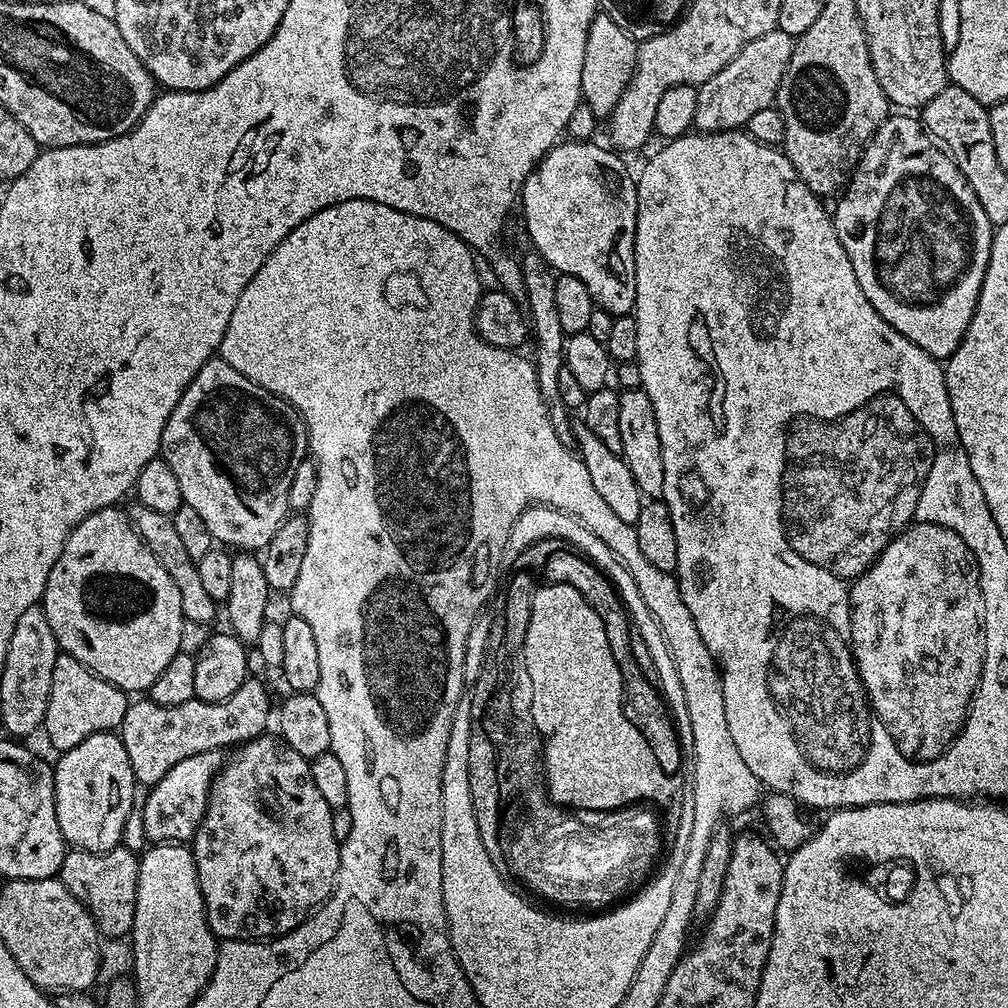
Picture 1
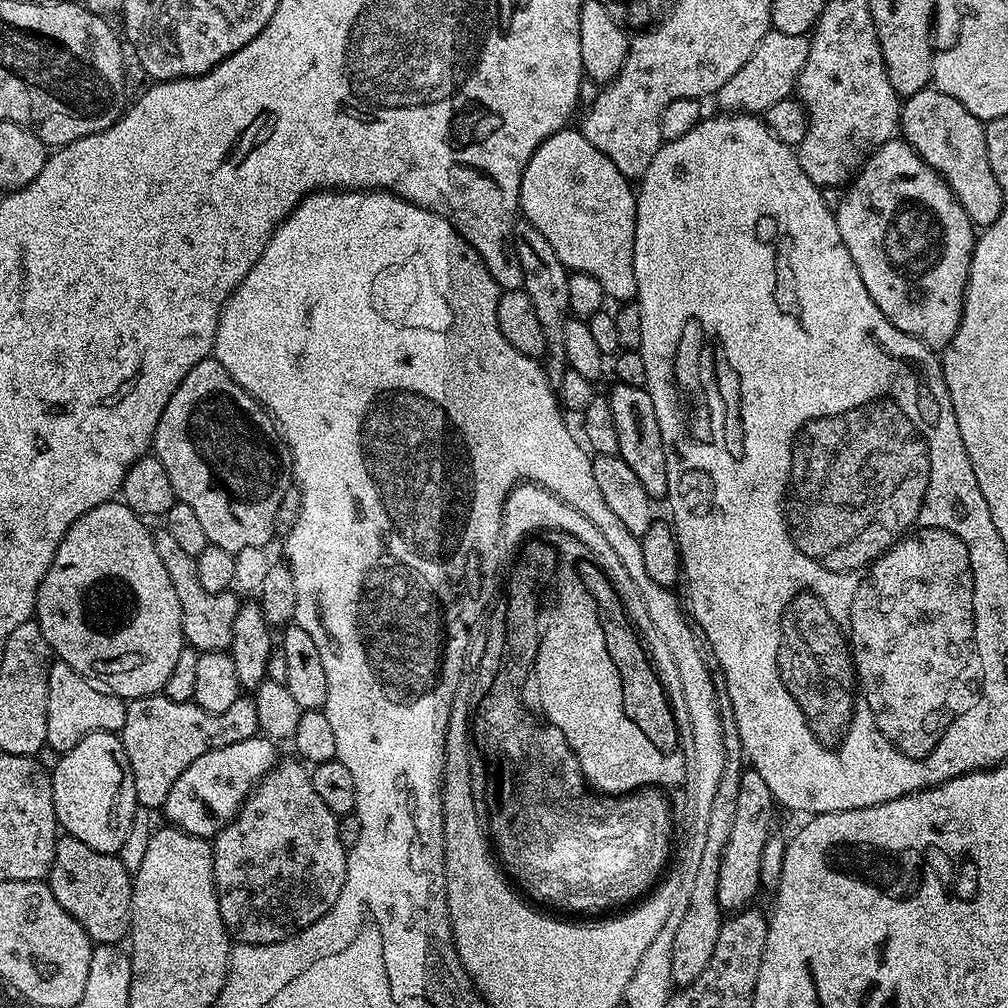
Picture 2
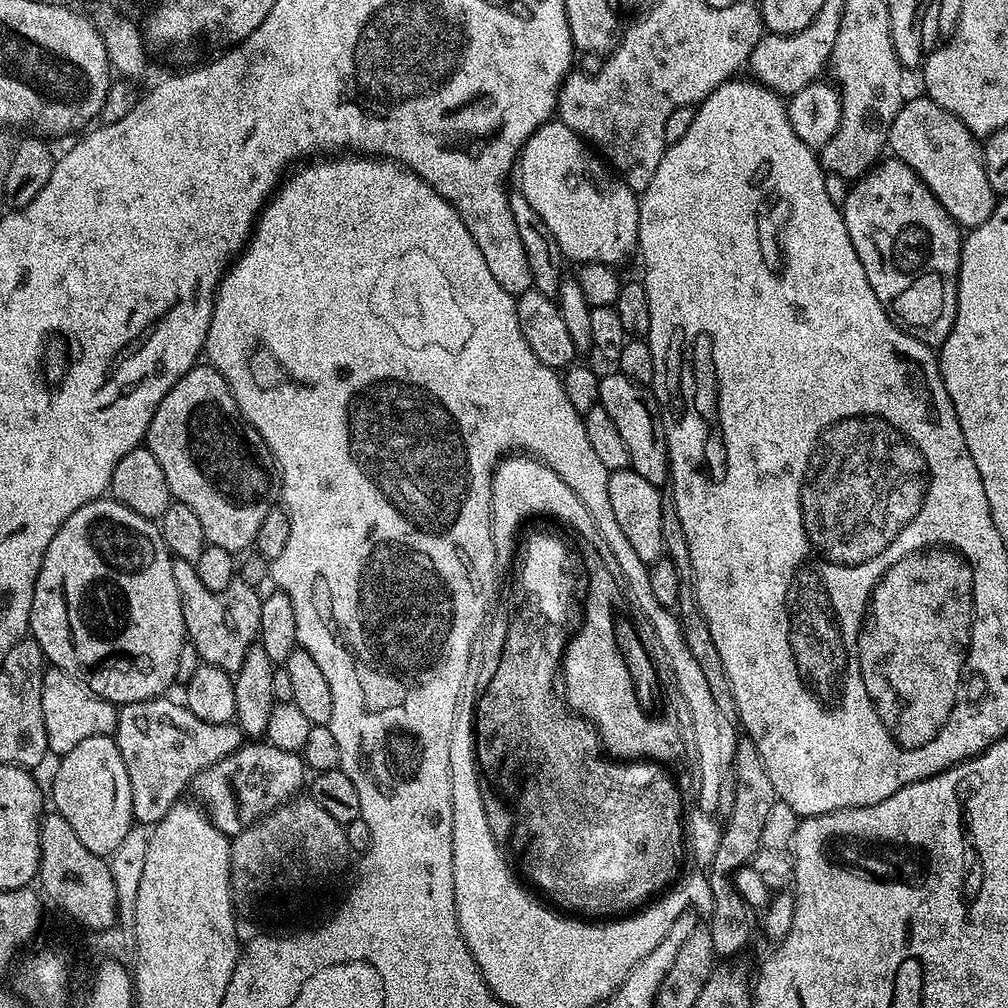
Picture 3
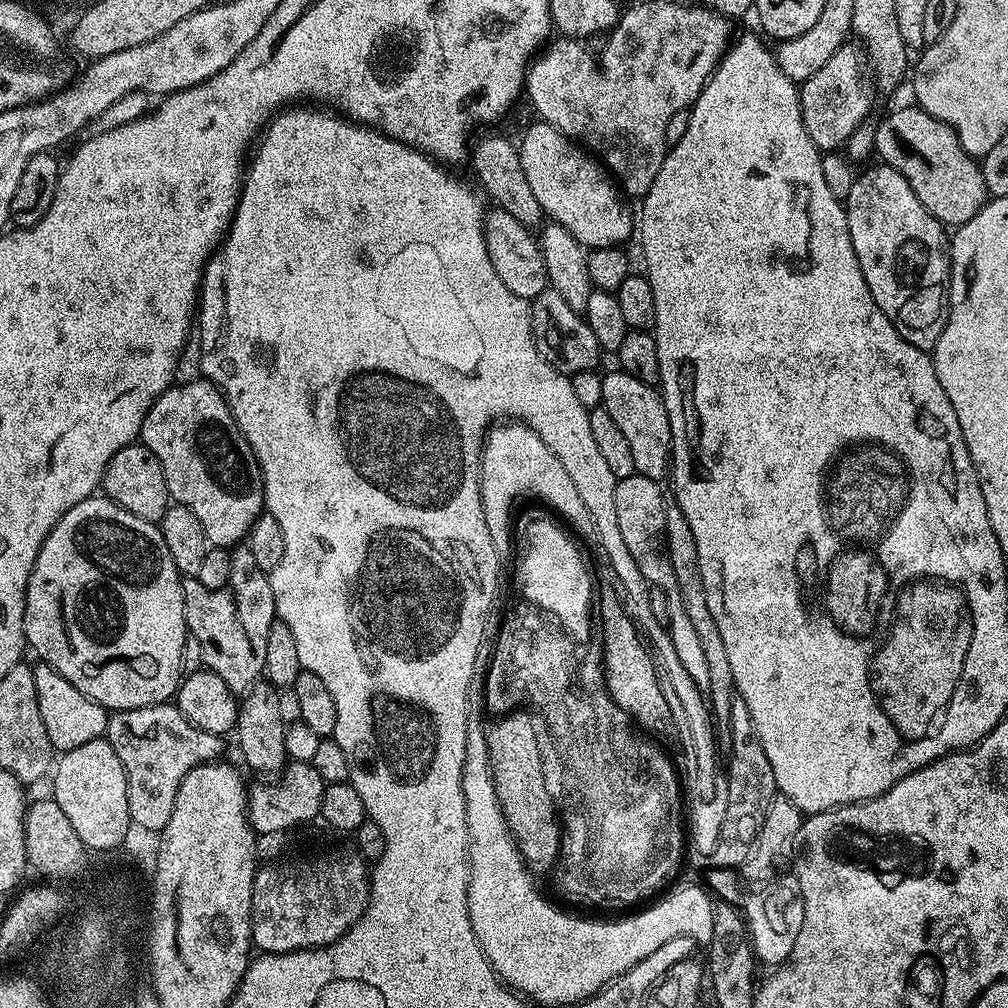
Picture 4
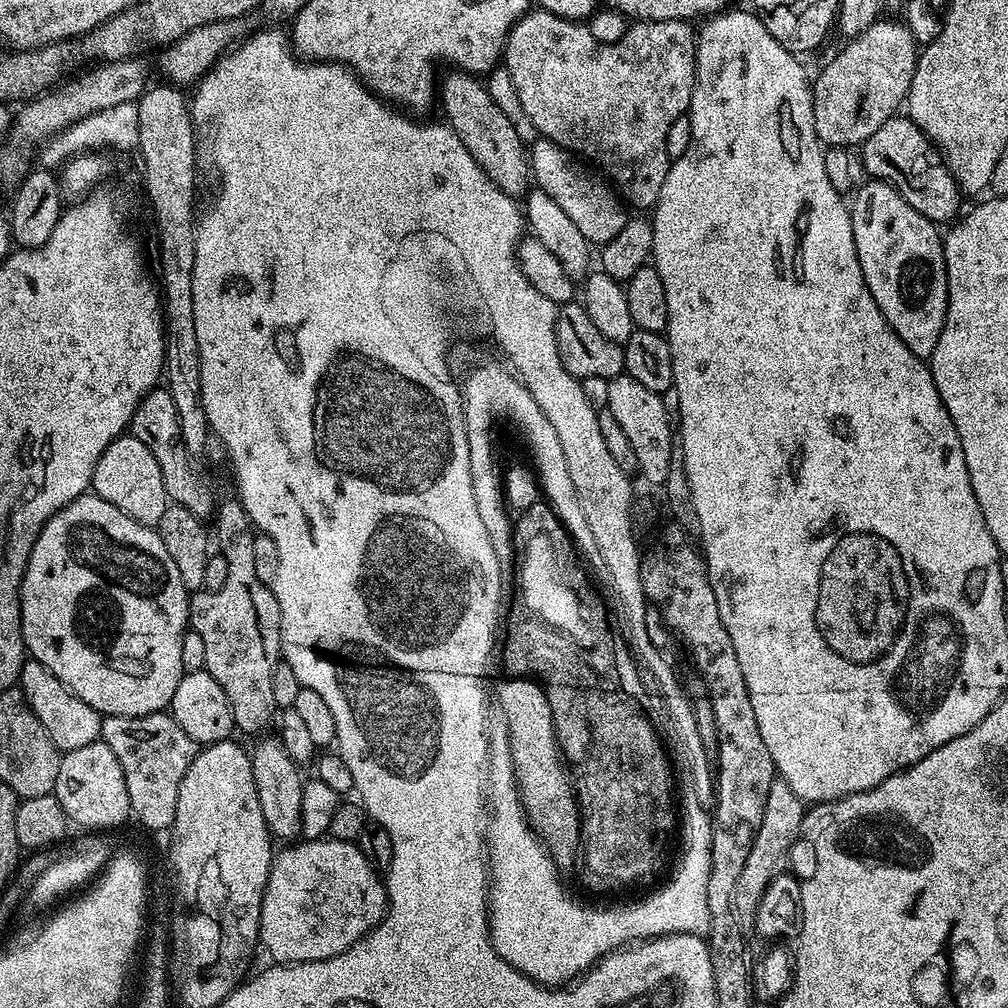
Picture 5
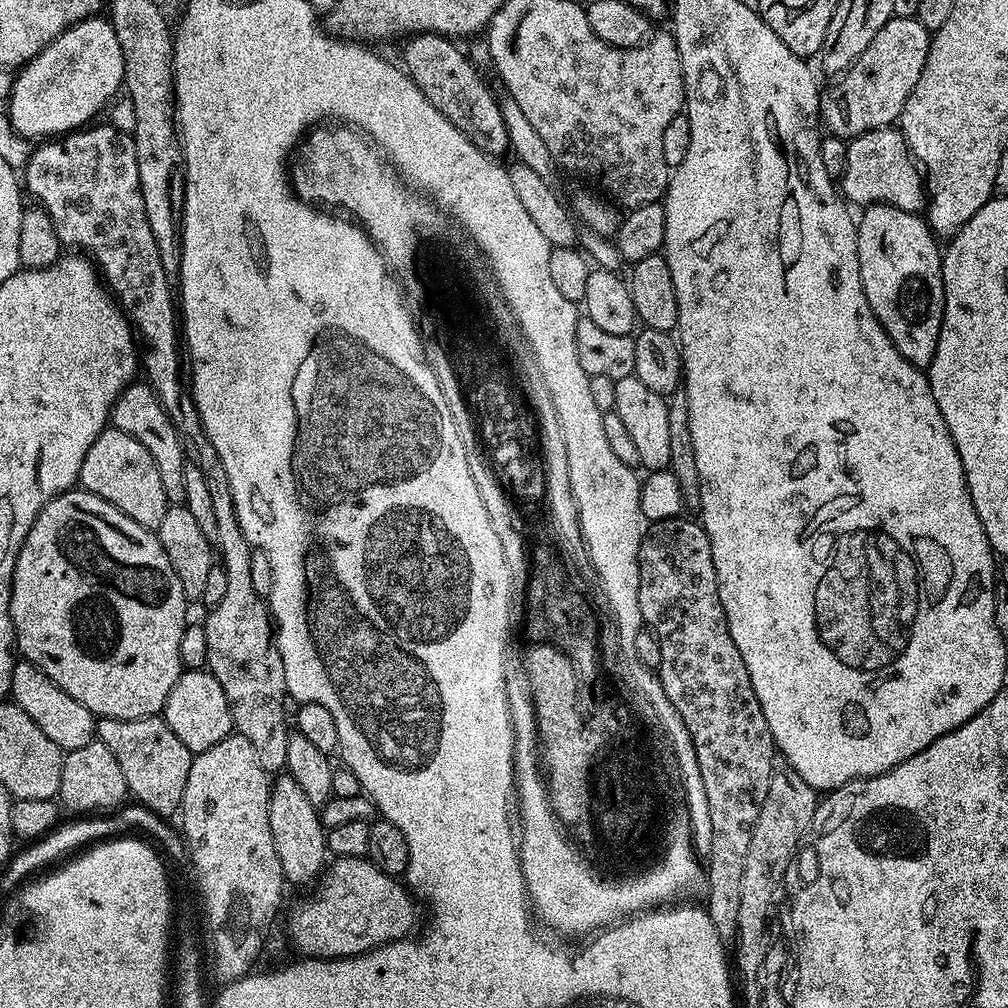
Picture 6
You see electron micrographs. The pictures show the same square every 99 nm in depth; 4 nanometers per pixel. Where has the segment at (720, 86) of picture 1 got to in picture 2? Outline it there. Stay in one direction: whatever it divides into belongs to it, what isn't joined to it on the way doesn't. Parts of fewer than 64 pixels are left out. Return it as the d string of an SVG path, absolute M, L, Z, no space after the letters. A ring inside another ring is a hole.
M769 30L754 50L754 54L750 54L750 58L746 58L746 66L742 66L742 70L738 70L738 74L734 74L734 78L730 78L730 82L726 82L726 86L722 86L715 92L714 101L716 100L717 106L720 107L717 109L728 114L763 114L767 108L774 106L774 102L789 99L796 91L796 83L802 74L802 68L806 66L809 45L810 40L807 35L791 36Z

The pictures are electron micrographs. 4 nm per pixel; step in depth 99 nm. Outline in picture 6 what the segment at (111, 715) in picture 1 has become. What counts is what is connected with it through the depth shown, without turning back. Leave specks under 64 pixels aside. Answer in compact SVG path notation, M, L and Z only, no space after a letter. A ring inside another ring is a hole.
M17 659L10 674L10 700L11 703L22 706L22 710L26 710L30 718L34 718L38 730L42 730L42 734L46 734L46 738L50 738L50 742L54 742L54 746L58 746L65 754L82 750L82 746L96 739L97 717L86 710L82 702L70 698L66 690L59 688L45 672L38 670L38 666L26 659Z

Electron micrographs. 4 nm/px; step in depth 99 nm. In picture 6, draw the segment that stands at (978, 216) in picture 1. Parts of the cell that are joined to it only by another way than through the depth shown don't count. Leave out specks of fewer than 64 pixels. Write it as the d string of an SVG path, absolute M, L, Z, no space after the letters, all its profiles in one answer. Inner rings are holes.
M870 204L863 209L864 217L859 217L856 226L856 237L858 238L858 266L862 274L862 286L866 298L870 302L870 310L874 310L874 314L878 318L878 322L886 330L886 334L894 342L894 346L898 350L898 354L902 354L902 358L906 358L906 362L910 362L915 368L927 370L930 362L934 358L934 350L938 346L938 334L942 330L942 318L944 317L944 283L942 282L942 248L938 243L937 237L928 226L927 219L923 215L907 212L906 210L898 210L889 204Z

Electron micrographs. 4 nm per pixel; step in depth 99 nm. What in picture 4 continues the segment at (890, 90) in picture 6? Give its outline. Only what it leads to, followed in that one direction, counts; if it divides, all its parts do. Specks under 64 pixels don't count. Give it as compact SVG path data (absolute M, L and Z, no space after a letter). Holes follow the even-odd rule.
M844 43L834 54L834 58L830 58L830 62L826 62L826 66L818 70L818 74L799 85L802 122L806 122L806 134L810 134L816 147L824 154L843 149L854 130L858 130L861 124L869 119L868 111L872 108L873 85L870 80L868 85L863 72L866 56L855 43L853 44Z

